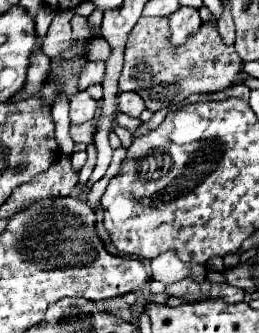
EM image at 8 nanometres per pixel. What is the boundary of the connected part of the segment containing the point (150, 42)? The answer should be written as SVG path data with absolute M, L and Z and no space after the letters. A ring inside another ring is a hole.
M141 18L127 40L125 64L119 78L119 88L137 92L151 112L161 108L175 108L183 98L191 94L211 94L229 88L243 62L239 60L233 46L225 46L219 38L215 20L211 26L203 24L187 44L171 48L167 44L167 18Z

